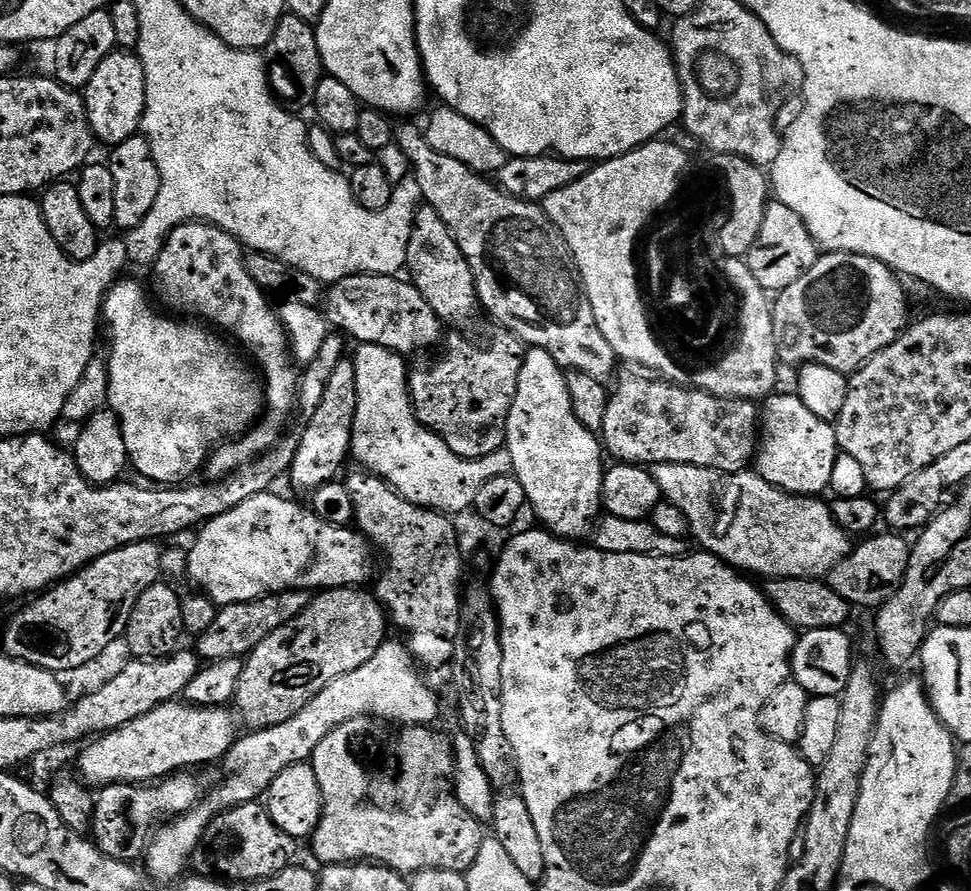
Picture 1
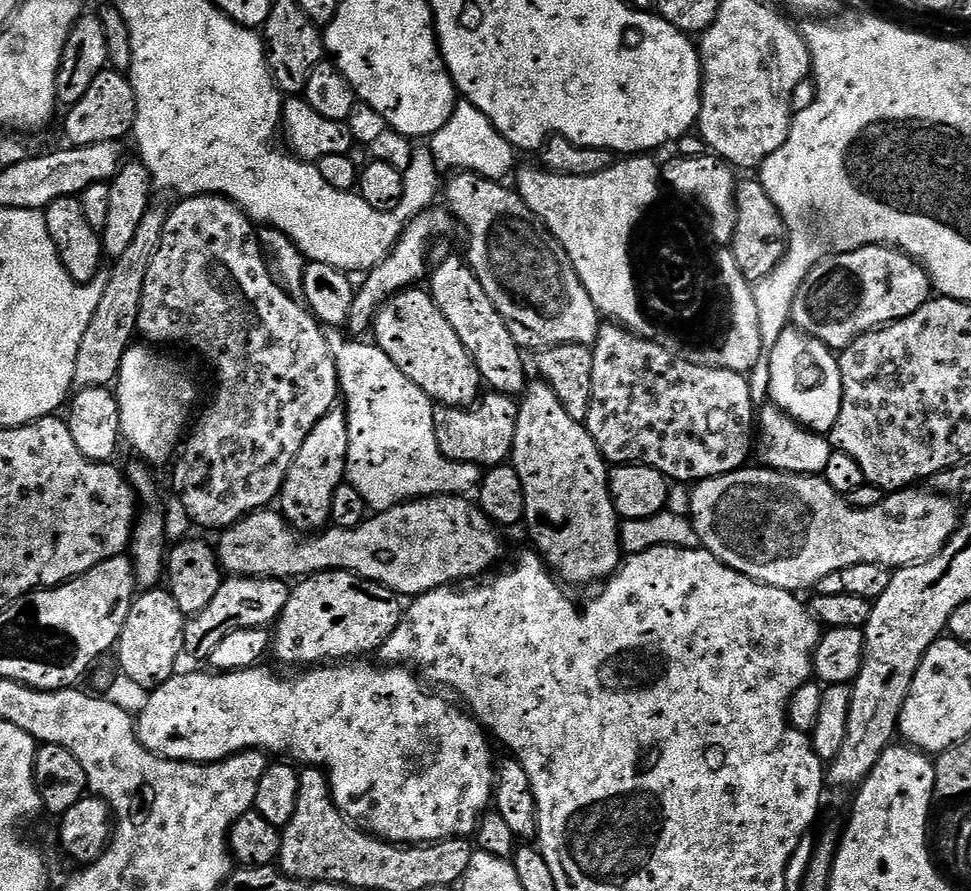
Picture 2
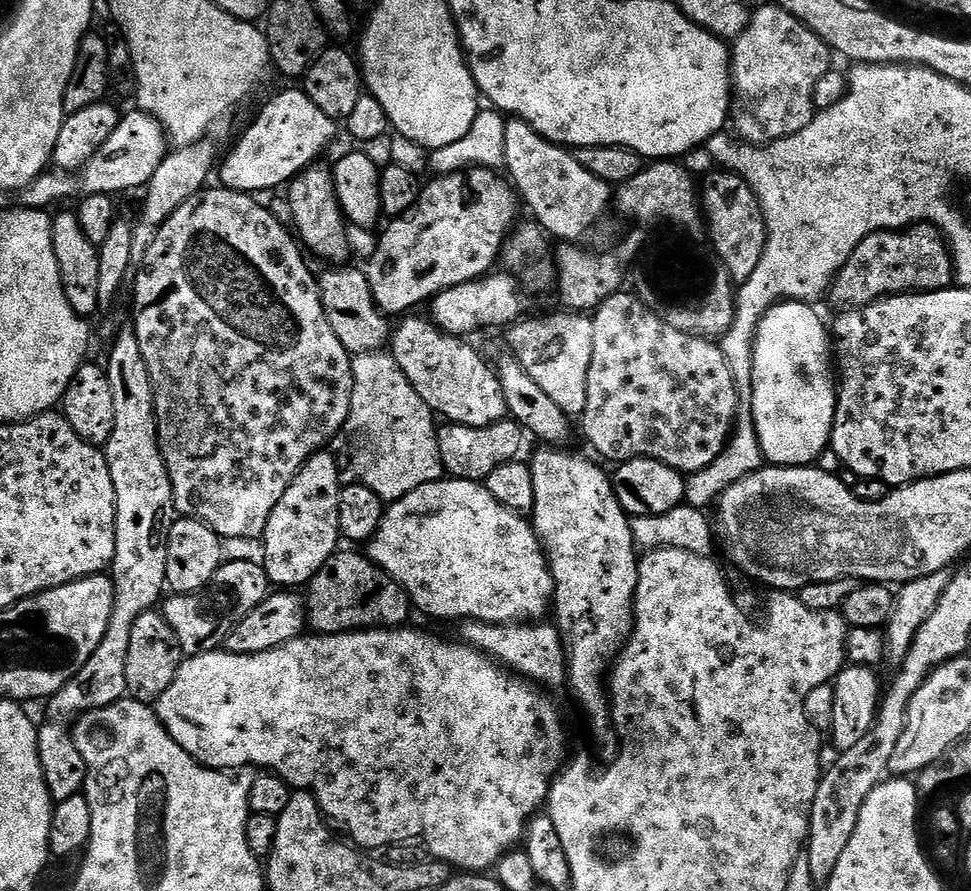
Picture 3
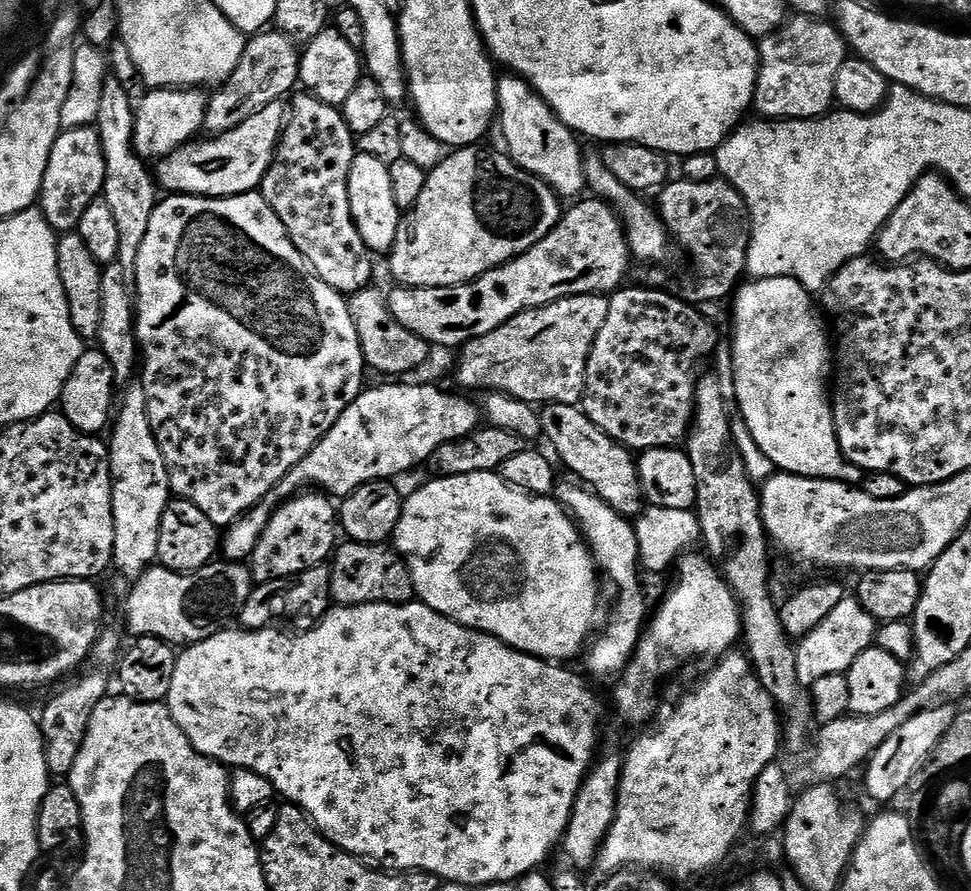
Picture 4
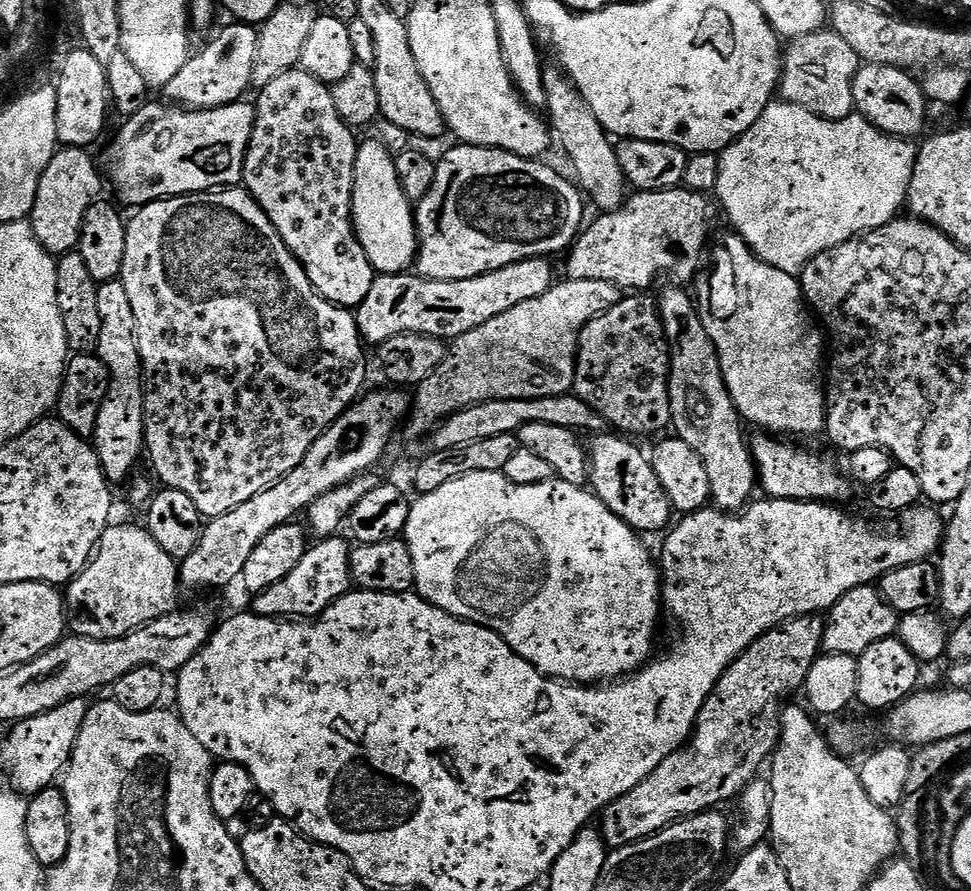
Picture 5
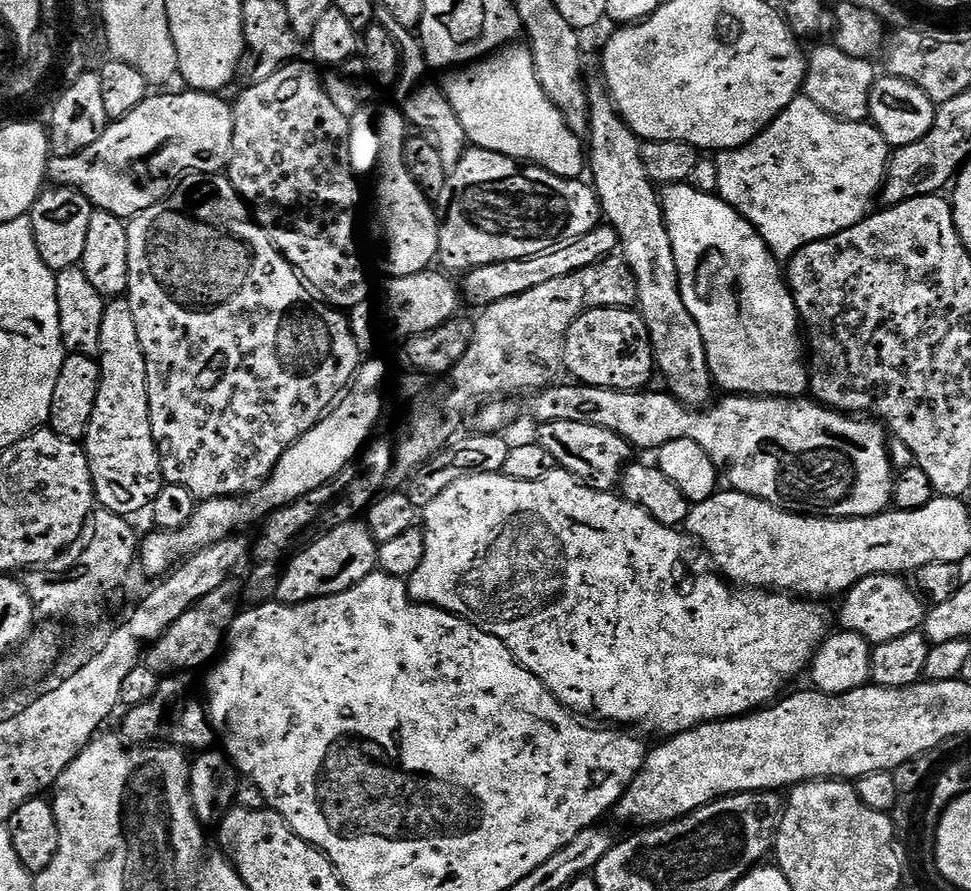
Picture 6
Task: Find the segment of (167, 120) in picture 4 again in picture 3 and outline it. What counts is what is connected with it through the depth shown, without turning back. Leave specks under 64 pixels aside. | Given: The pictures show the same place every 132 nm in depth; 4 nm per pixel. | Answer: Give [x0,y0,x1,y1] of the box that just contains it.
[18,110,170,210]

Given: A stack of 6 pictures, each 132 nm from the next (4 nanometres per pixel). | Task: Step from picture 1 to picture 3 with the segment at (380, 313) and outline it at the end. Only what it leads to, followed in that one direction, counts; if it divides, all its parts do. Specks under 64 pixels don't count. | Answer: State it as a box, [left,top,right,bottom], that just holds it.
[390,314,508,428]

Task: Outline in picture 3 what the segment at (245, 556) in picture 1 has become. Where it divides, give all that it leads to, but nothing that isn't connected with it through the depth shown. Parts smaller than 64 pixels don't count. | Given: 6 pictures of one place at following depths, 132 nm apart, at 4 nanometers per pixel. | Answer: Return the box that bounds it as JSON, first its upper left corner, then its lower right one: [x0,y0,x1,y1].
[366,478,554,624]

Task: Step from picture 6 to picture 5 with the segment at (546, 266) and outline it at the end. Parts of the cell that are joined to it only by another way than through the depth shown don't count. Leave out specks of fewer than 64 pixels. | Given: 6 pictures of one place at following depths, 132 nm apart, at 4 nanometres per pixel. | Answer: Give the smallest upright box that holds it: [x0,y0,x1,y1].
[566,186,712,290]

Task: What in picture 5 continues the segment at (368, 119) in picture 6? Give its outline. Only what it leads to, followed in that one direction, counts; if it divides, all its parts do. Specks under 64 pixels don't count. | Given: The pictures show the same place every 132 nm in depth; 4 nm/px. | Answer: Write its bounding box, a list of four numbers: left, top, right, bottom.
[352,140,418,274]

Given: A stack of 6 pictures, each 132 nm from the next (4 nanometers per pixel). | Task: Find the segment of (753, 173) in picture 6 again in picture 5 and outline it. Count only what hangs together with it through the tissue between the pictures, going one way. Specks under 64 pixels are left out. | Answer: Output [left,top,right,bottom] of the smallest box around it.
[714,98,917,276]

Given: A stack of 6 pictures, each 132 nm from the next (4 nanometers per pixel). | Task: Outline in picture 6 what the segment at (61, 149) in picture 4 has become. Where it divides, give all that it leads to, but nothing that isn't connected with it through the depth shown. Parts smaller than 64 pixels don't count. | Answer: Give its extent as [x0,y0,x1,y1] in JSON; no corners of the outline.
[30,186,93,272]

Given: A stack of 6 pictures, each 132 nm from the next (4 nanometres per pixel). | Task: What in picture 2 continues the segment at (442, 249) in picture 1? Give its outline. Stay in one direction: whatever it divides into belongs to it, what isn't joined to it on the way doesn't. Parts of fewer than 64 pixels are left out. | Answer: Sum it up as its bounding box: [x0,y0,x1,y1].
[426,255,530,398]

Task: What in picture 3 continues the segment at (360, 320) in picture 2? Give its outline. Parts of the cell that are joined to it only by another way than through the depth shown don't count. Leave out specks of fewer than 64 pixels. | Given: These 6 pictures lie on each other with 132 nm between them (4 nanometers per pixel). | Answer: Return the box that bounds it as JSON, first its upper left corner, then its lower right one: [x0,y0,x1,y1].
[366,168,522,318]

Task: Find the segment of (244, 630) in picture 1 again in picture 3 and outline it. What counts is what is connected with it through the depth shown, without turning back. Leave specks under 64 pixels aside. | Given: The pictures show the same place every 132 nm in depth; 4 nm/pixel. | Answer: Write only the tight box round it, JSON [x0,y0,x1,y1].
[163,560,270,657]

